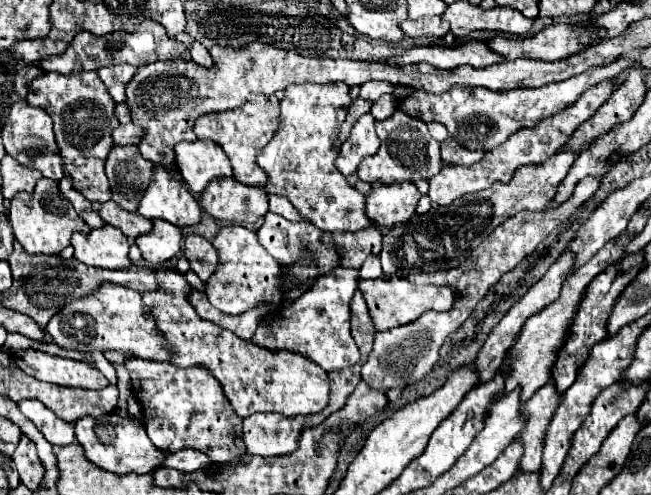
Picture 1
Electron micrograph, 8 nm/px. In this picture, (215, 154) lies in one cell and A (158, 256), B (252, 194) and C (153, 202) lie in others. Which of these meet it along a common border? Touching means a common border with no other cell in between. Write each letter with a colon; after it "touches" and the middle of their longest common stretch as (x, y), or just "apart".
A: apart
B: touches (212, 181)
C: touches (186, 184)

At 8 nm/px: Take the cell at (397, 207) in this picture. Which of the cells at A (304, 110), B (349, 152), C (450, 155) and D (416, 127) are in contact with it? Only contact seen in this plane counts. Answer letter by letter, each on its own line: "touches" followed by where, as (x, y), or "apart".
A: touches (366, 213)
B: apart
C: apart
D: touches (393, 183)

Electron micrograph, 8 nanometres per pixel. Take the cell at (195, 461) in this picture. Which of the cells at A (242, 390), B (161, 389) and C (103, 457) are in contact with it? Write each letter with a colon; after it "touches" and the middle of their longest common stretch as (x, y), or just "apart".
A: apart
B: touches (193, 449)
C: touches (164, 460)

